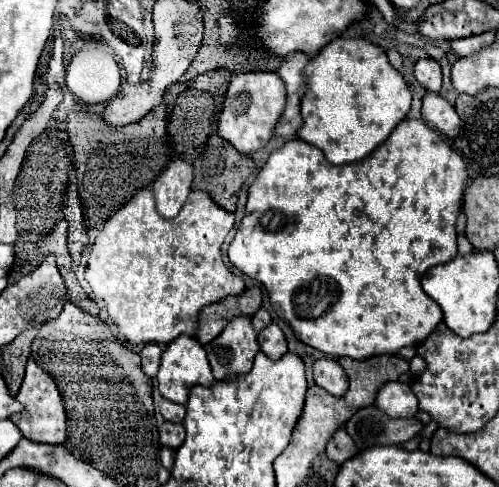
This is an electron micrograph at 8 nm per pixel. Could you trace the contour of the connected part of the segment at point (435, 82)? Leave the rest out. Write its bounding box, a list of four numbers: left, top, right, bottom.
[415,58,441,92]

